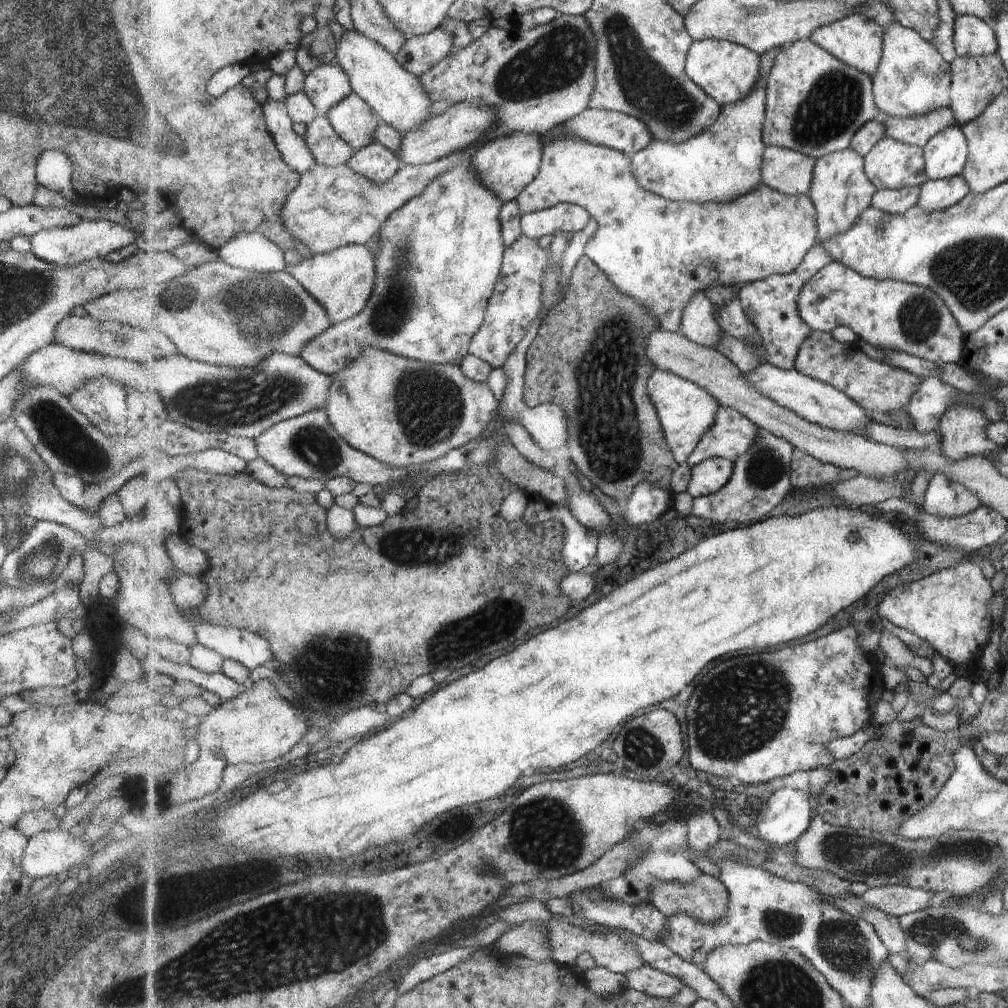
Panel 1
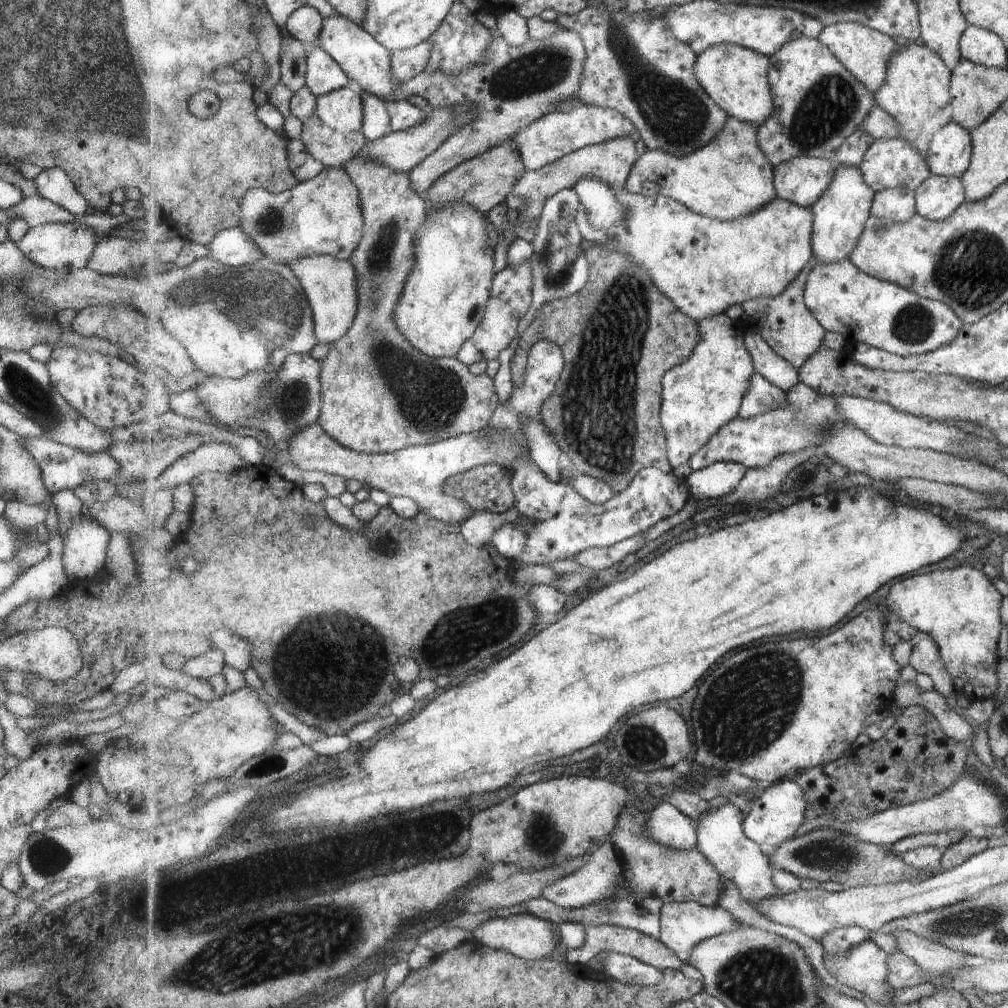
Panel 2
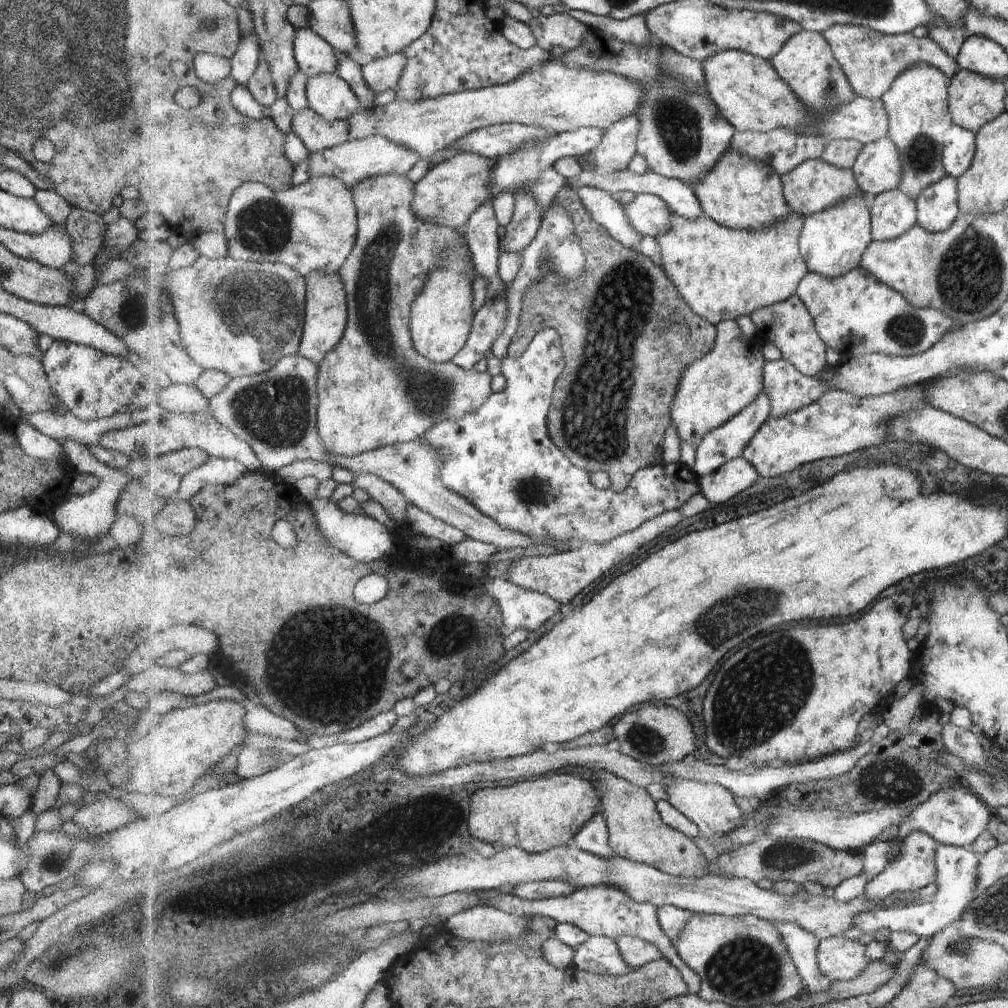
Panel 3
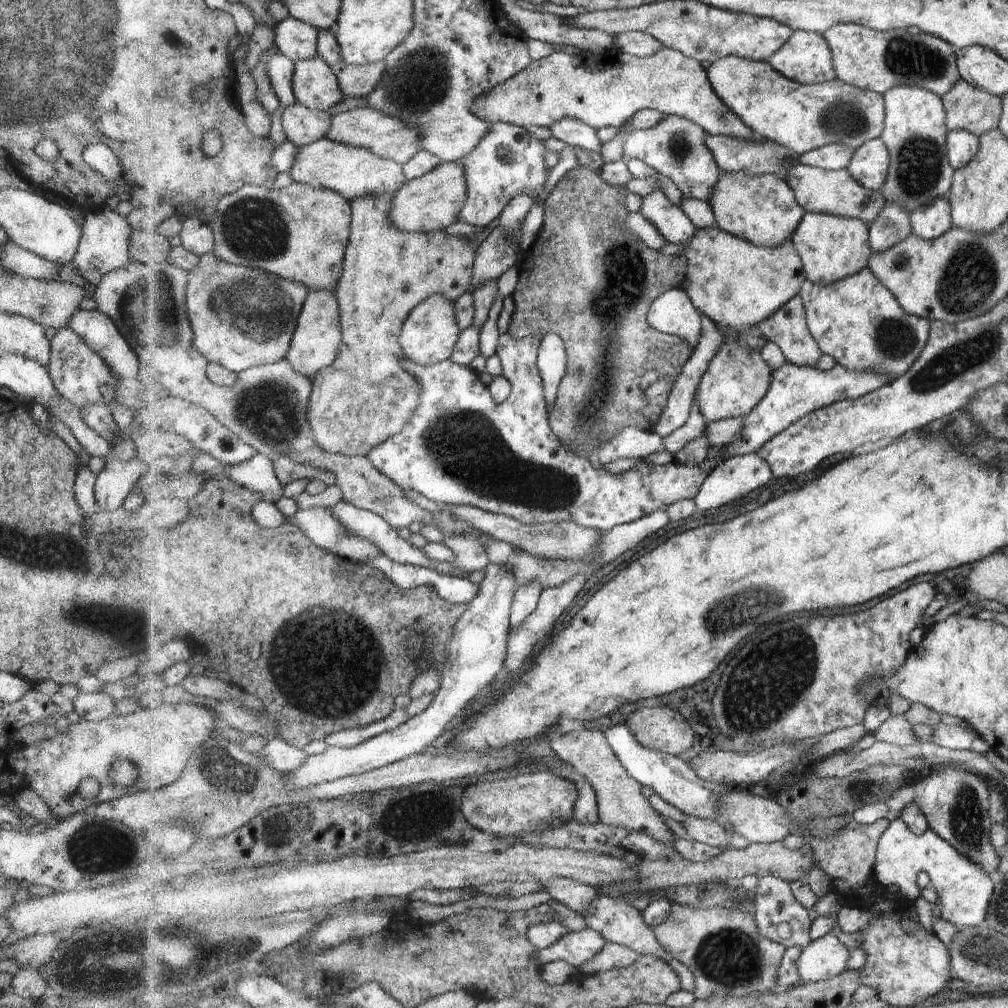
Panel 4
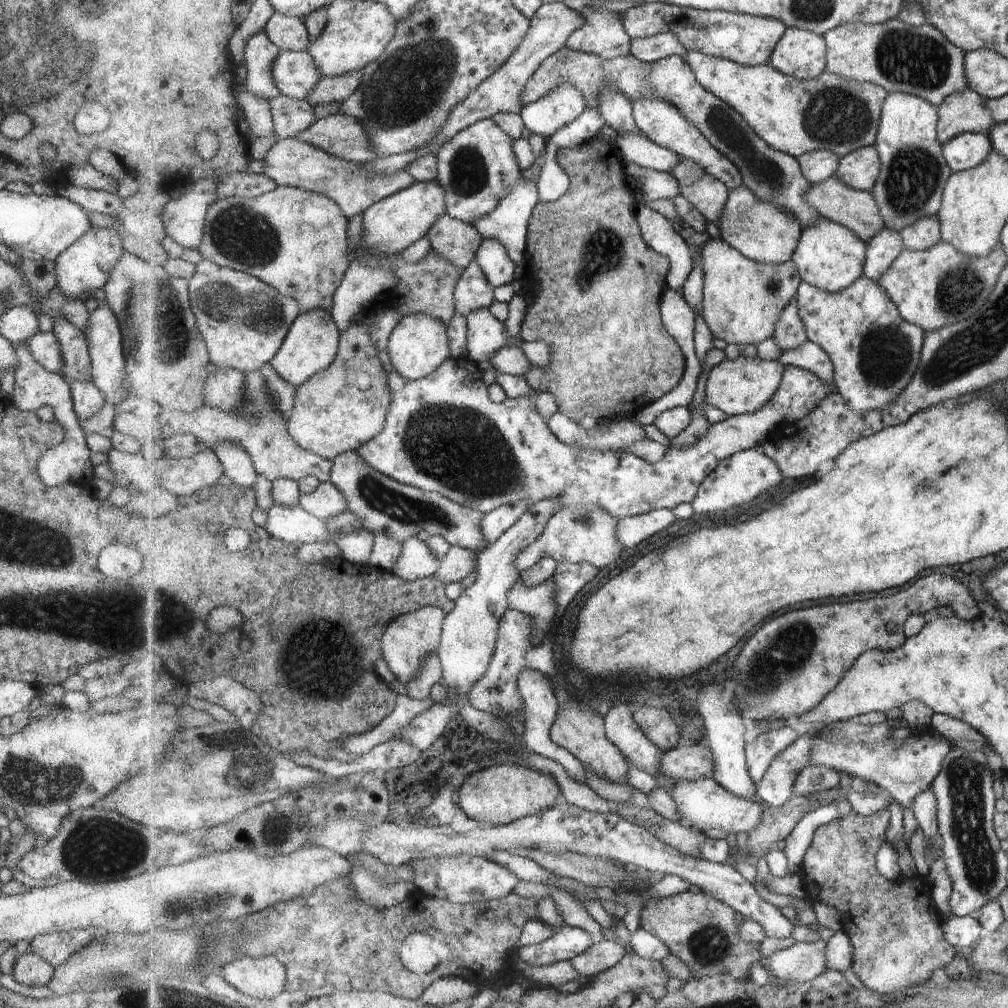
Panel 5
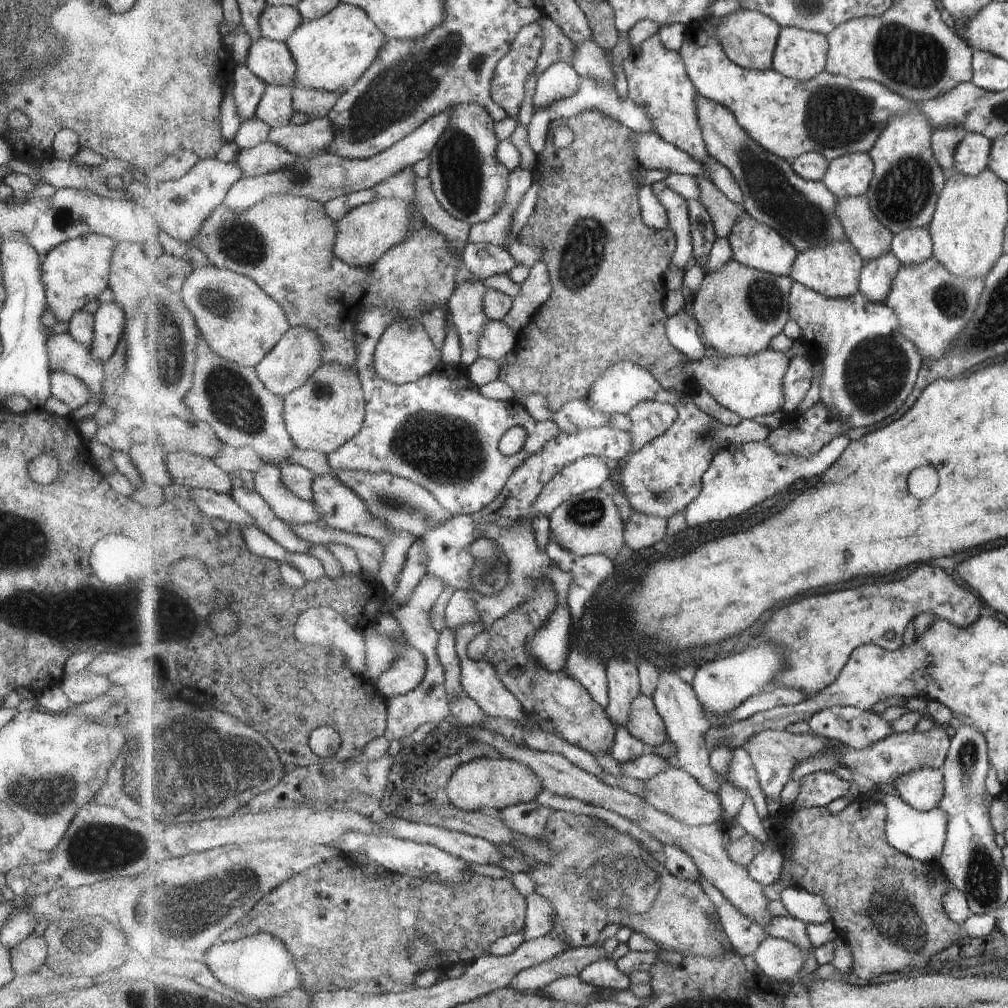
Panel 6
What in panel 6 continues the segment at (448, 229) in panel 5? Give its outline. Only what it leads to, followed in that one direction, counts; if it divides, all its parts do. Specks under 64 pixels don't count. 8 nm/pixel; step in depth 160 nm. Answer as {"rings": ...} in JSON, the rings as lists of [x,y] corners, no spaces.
{"rings":[[[276,194],[240,215],[233,214],[223,204],[203,223],[193,244],[209,257],[212,265],[248,276],[260,285],[284,308],[292,327],[306,326],[317,332],[326,346],[325,363],[339,363],[357,369],[354,336],[359,315],[368,307],[388,306],[398,310],[397,319],[405,317],[423,320],[425,310],[447,305],[457,287],[456,276],[460,267],[458,252],[462,253],[466,246],[451,246],[440,230],[425,225],[419,233],[382,256],[371,272],[371,268],[355,268],[337,257],[337,239],[336,222],[328,215],[323,203],[304,196]]]}

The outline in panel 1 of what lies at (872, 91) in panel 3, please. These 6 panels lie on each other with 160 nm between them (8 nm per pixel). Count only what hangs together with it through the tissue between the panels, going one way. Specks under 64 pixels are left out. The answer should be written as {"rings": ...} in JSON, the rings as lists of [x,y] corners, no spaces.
{"rings":[[[857,13],[819,28],[819,30],[813,32],[810,40],[831,52],[838,60],[844,61],[872,78],[877,74],[884,56],[884,28],[877,24],[875,20],[869,20],[869,18]]]}

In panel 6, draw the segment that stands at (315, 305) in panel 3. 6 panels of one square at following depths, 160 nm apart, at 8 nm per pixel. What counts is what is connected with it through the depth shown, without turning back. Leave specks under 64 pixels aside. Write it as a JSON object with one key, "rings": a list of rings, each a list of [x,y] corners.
{"rings":[[[306,326],[291,327],[273,350],[256,366],[256,373],[274,395],[284,397],[308,383],[313,374],[325,363],[325,351],[326,346],[317,332]]]}

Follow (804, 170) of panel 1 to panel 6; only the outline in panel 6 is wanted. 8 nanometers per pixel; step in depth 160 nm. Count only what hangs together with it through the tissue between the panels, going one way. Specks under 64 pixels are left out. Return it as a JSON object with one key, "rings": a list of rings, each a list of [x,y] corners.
{"rings":[[[866,195],[837,199],[836,215],[844,224],[848,239],[857,247],[865,262],[892,250],[894,234],[881,224]]]}

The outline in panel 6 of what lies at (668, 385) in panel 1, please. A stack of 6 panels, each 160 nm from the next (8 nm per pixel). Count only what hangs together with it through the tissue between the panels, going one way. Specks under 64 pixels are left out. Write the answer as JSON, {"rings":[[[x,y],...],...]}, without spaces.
{"rings":[[[767,349],[754,355],[721,357],[708,353],[696,361],[686,356],[686,375],[691,393],[699,388],[706,390],[717,402],[741,416],[743,420],[767,416],[777,410],[785,411],[785,377],[790,367],[787,353]]]}

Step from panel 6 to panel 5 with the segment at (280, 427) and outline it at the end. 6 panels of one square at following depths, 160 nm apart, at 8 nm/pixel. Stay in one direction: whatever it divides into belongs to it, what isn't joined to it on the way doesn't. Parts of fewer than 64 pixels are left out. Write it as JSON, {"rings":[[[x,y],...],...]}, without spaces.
{"rings":[[[218,368],[205,385],[207,406],[234,411],[244,405],[245,375],[237,369]]]}

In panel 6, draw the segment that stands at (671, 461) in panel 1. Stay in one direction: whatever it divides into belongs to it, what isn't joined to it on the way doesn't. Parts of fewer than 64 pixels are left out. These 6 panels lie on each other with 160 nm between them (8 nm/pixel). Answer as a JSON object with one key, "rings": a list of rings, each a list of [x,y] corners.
{"rings":[[[592,110],[572,119],[559,119],[553,121],[547,135],[546,149],[539,156],[539,161],[543,161],[546,166],[546,179],[544,187],[540,192],[540,199],[535,207],[535,212],[531,215],[524,230],[519,233],[519,242],[527,245],[537,244],[544,247],[540,260],[543,261],[550,272],[552,282],[552,297],[533,315],[531,322],[518,333],[518,343],[516,346],[516,360],[512,365],[503,365],[500,368],[498,378],[506,382],[513,388],[515,400],[522,400],[529,395],[541,393],[549,400],[553,412],[561,410],[571,399],[581,399],[587,401],[590,392],[597,380],[606,372],[608,368],[623,361],[631,361],[646,368],[659,381],[659,384],[667,390],[690,391],[688,376],[684,366],[686,356],[677,350],[676,345],[668,337],[666,324],[668,314],[665,312],[664,300],[668,293],[668,286],[664,277],[664,272],[671,264],[671,258],[677,248],[677,238],[670,229],[656,231],[649,228],[642,219],[640,205],[641,182],[637,179],[637,172],[645,168],[637,160],[634,151],[634,140],[636,134],[632,128],[625,126],[622,122],[615,120],[609,115],[603,114],[600,110]]]}

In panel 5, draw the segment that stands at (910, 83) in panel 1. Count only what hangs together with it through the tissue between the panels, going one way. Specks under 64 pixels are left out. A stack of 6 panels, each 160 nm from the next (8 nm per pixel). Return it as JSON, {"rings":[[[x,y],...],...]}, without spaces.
{"rings":[[[888,93],[875,145],[882,165],[872,193],[886,226],[900,231],[925,217],[937,216],[944,184],[951,174],[937,140],[937,107],[920,96]]]}

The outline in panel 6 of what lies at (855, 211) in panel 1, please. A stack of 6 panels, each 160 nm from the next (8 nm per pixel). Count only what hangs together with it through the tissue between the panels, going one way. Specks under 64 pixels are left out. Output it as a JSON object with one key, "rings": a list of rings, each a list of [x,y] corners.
{"rings":[[[848,238],[844,241],[799,252],[792,266],[791,278],[822,295],[838,299],[856,295],[860,291],[860,278],[864,270],[864,257]]]}

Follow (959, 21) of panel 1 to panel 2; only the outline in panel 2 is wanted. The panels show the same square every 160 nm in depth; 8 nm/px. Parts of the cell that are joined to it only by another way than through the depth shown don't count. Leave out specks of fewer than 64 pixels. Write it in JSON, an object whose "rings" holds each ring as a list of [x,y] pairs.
{"rings":[[[967,25],[958,46],[960,59],[985,68],[1007,69],[1007,46],[989,30]]]}

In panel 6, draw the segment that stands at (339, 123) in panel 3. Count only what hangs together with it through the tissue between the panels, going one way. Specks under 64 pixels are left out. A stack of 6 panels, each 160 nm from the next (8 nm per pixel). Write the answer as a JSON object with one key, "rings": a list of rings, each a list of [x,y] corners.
{"rings":[[[270,85],[259,103],[256,116],[274,129],[288,125],[295,111],[292,91],[287,87]]]}

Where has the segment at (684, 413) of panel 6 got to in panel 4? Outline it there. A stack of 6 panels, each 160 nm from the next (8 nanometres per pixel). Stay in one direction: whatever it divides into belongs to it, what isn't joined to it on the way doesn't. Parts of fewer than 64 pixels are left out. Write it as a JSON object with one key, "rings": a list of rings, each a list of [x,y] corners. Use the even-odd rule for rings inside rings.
{"rings":[[[511,332],[498,338],[496,354],[502,362],[504,377],[512,385],[512,394],[503,403],[494,400],[488,386],[480,380],[480,374],[470,366],[445,360],[425,367],[406,359],[403,363],[405,372],[415,376],[417,384],[421,384],[421,404],[399,434],[369,452],[369,460],[401,488],[420,492],[436,503],[473,506],[486,512],[511,516],[524,524],[576,520],[585,528],[597,528],[605,533],[653,512],[667,510],[678,501],[694,500],[721,460],[706,458],[699,466],[687,466],[676,461],[667,465],[641,462],[631,470],[613,475],[607,474],[601,465],[575,456],[565,448],[550,425],[544,380],[538,368],[543,338],[517,338]],[[786,362],[779,369],[773,370],[773,380],[769,392],[765,399],[749,414],[745,416],[745,428],[741,428],[741,438],[733,444],[727,446],[727,456],[723,458],[735,457],[737,455],[749,455],[759,453],[775,436],[787,431],[795,422],[805,416],[838,401],[848,399],[861,399],[863,396],[876,392],[883,386],[894,383],[893,378],[869,370],[869,372],[853,372],[838,365],[829,371],[823,371],[815,367],[796,366]]]}

